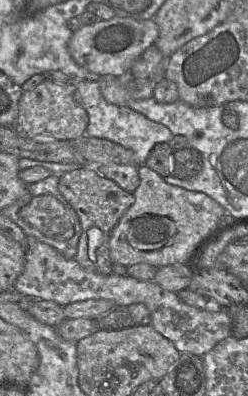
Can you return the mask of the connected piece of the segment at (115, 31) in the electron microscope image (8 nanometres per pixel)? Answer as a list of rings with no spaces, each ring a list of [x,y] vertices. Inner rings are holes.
[[[115,16],[109,20],[98,20],[93,25],[82,26],[73,32],[68,41],[68,50],[75,62],[91,73],[99,76],[130,76],[129,71],[134,61],[159,36],[159,29],[153,19],[136,20]]]

